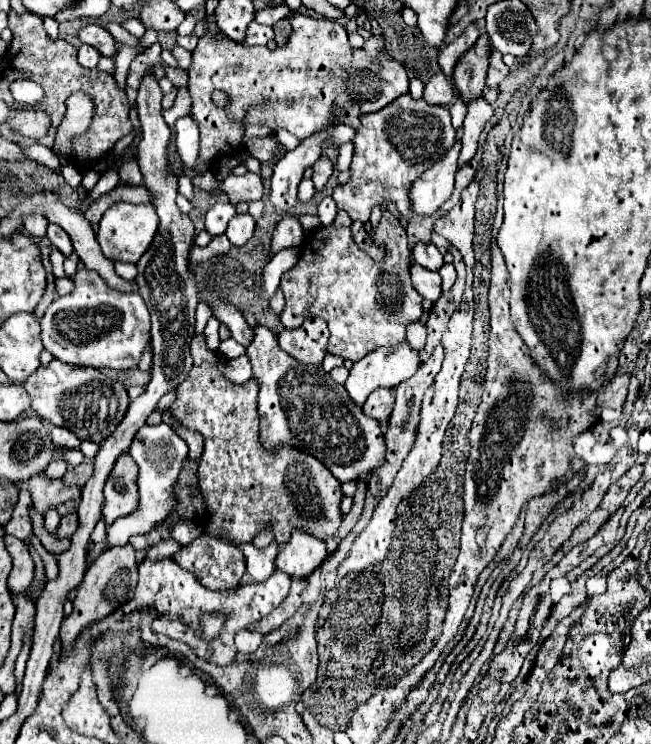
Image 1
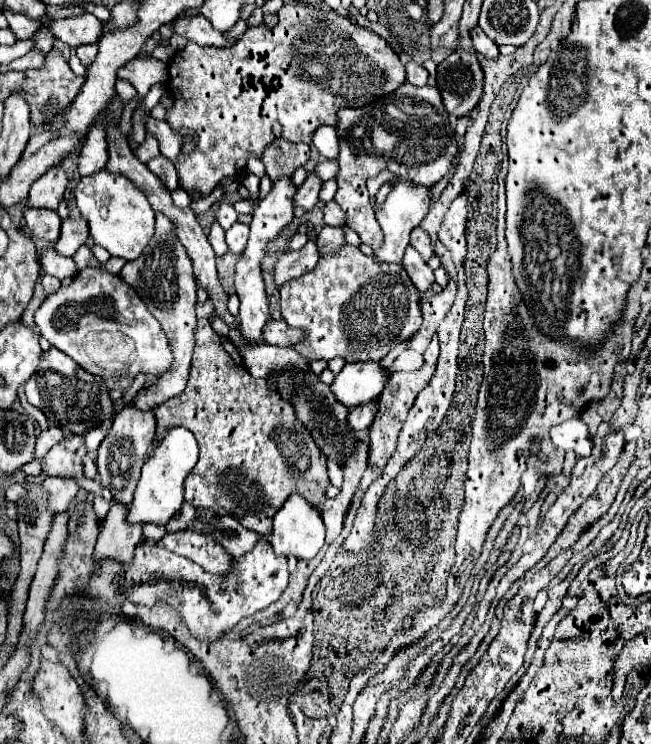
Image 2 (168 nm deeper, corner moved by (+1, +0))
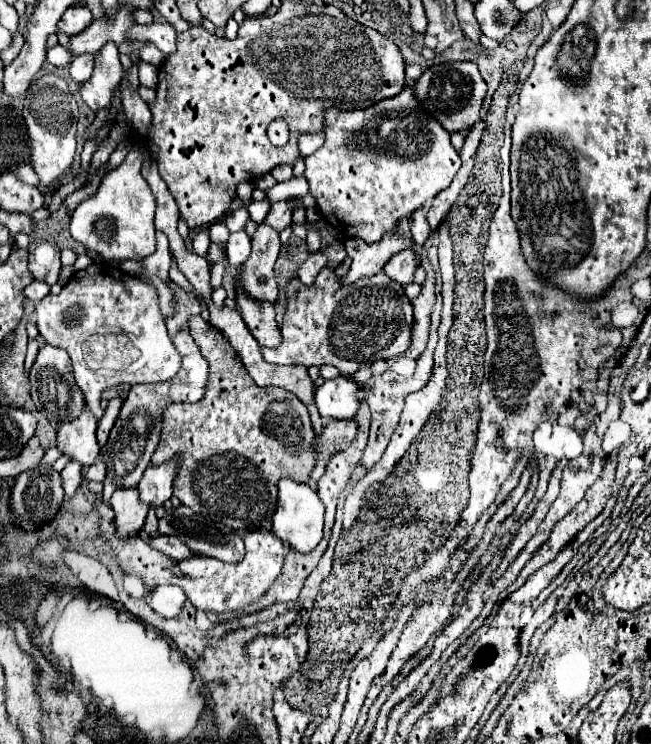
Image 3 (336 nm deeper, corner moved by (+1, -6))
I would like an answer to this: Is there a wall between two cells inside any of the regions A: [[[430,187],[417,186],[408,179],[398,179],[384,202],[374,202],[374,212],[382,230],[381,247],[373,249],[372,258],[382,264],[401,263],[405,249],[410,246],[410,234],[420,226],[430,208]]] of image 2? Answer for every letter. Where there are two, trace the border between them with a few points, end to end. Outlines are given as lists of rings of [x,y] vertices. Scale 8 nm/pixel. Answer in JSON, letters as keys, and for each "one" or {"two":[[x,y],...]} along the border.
{"A":"one"}

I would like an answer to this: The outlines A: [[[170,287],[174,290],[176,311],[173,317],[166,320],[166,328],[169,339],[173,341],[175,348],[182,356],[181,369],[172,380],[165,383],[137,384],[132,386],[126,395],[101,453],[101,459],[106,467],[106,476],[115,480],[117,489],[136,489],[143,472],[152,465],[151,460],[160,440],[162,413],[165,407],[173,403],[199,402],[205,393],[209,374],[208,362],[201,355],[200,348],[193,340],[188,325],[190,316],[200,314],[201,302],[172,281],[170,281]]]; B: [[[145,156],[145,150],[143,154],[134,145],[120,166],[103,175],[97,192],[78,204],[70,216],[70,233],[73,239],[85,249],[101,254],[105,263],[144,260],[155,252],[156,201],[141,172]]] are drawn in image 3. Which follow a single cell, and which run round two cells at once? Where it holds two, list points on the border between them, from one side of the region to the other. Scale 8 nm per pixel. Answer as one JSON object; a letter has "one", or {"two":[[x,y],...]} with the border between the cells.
{"A":"one","B":"one"}

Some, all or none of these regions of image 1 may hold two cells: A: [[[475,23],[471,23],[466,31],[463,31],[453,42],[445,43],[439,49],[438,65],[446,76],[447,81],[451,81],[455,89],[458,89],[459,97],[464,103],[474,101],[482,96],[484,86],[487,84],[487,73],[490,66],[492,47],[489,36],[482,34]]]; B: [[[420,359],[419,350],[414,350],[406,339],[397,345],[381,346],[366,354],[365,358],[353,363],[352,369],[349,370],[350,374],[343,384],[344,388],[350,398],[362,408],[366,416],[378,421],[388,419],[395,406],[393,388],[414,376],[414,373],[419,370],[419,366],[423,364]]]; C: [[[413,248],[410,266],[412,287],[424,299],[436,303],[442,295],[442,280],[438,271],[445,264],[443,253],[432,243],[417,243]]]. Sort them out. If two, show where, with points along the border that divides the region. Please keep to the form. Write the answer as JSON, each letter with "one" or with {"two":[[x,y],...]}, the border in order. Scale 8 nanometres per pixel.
{"A":{"two":[[478,36],[453,67],[452,81]]},"B":{"two":[[392,389],[377,387],[362,403],[362,406]]},"C":{"two":[[412,262],[425,267],[437,272]]}}

